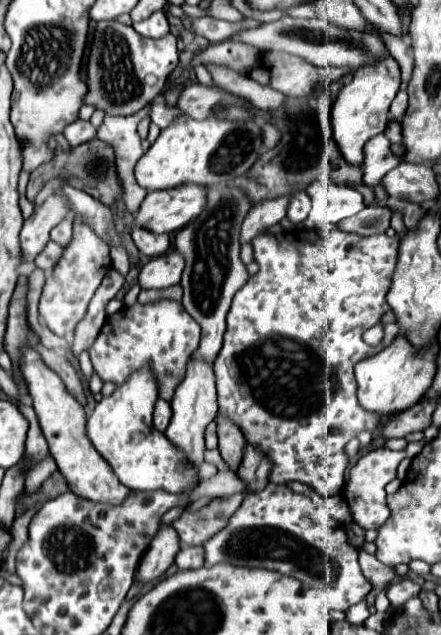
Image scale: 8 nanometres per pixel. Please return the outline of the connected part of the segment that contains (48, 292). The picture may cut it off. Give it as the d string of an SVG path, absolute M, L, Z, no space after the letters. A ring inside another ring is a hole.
M75 218L73 226L73 242L65 248L63 256L55 264L53 272L47 276L47 282L43 286L43 294L39 300L39 314L41 320L59 336L63 336L69 330L75 330L79 320L87 314L89 300L93 298L95 290L99 288L103 276L111 268L109 258L109 246L107 242L95 234L95 230L81 218Z

